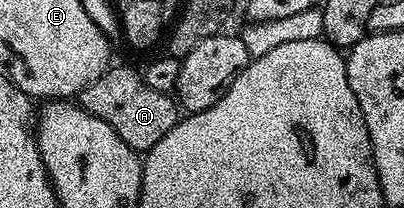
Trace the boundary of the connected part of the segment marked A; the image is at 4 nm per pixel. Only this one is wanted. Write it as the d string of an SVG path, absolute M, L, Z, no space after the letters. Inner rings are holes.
M109 67L99 79L79 93L78 104L90 115L110 123L110 127L118 131L118 139L137 151L152 149L154 143L175 127L178 120L177 102L169 94L154 91L141 74L132 69Z

